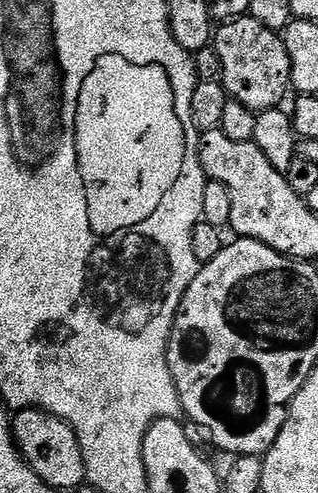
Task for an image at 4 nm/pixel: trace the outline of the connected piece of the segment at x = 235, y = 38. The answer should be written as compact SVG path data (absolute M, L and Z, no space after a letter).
M243 16L223 21L213 31L212 47L219 60L220 81L227 95L255 112L281 107L290 85L290 61L279 31L264 28L256 19Z

